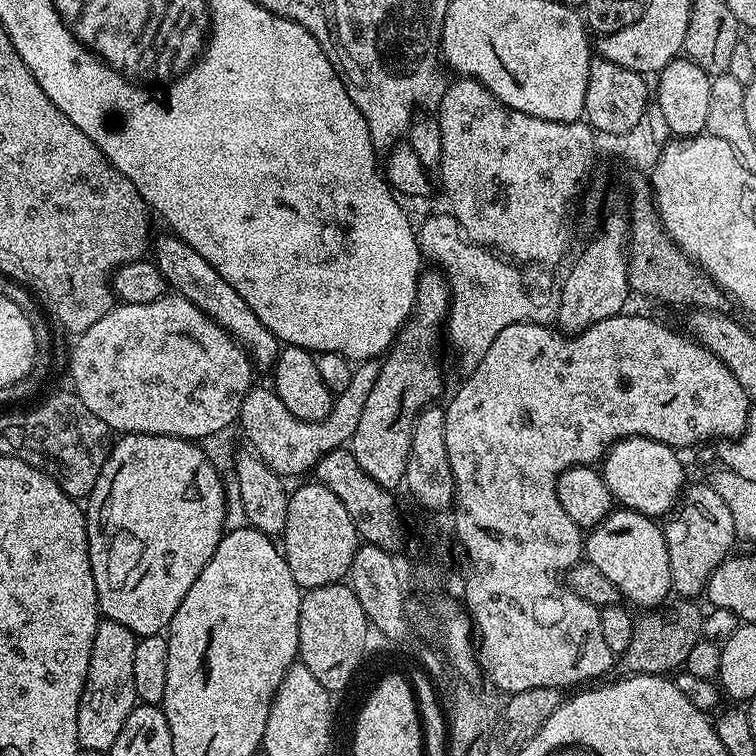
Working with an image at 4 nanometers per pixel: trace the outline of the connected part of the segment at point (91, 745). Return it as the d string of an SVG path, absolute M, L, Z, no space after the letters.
M104 618L94 634L94 650L90 650L90 666L84 683L82 702L78 706L78 742L81 748L107 754L114 738L122 730L130 710L138 701L134 690L134 650L138 637L126 626Z

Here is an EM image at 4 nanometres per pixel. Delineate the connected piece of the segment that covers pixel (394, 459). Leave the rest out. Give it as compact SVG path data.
M428 270L421 271L420 277L418 278L418 286L416 287L416 301L412 307L412 314L408 317L407 322L404 323L403 328L400 329L399 336L396 337L390 351L383 357L380 365L380 373L378 378L374 382L373 388L370 390L370 398L366 398L366 406L362 406L362 418L358 418L358 430L352 435L350 441L350 447L354 458L358 458L358 466L362 466L362 470L366 470L366 474L370 474L370 478L374 478L374 482L378 482L384 488L390 488L393 490L399 489L400 484L405 483L404 475L408 469L408 459L410 458L410 442L412 441L412 435L414 434L414 426L416 425L416 419L420 416L421 412L425 408L435 405L436 400L440 396L440 391L444 388L444 372L440 369L440 360L436 357L436 351L440 348L440 332L442 336L442 329L445 327L446 321L450 315L450 305L452 303L452 291L448 288L448 280L445 278L443 272L439 270Z

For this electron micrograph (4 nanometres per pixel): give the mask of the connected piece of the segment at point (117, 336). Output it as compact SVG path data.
M165 294L154 302L145 304L125 304L117 303L90 330L79 333L75 337L76 345L72 348L72 357L68 360L68 372L72 375L71 387L74 389L81 402L86 405L113 433L127 434L129 432L145 432L146 434L158 434L159 436L177 436L183 440L193 442L203 441L203 436L212 436L215 432L220 432L223 428L228 428L237 423L240 415L240 407L244 401L244 395L254 386L252 372L254 365L247 352L240 347L233 339L231 333L222 326L218 326L215 321L202 311L198 306L194 306L184 296L175 294Z

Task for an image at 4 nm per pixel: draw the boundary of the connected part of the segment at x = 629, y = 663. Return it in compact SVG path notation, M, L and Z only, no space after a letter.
M680 598L675 602L677 604L669 603L645 611L641 615L644 617L636 620L634 635L626 645L626 650L618 656L618 664L625 668L625 673L634 676L664 676L684 668L686 654L690 654L690 650L694 650L694 646L703 637L704 612L696 605L699 603L695 599Z

